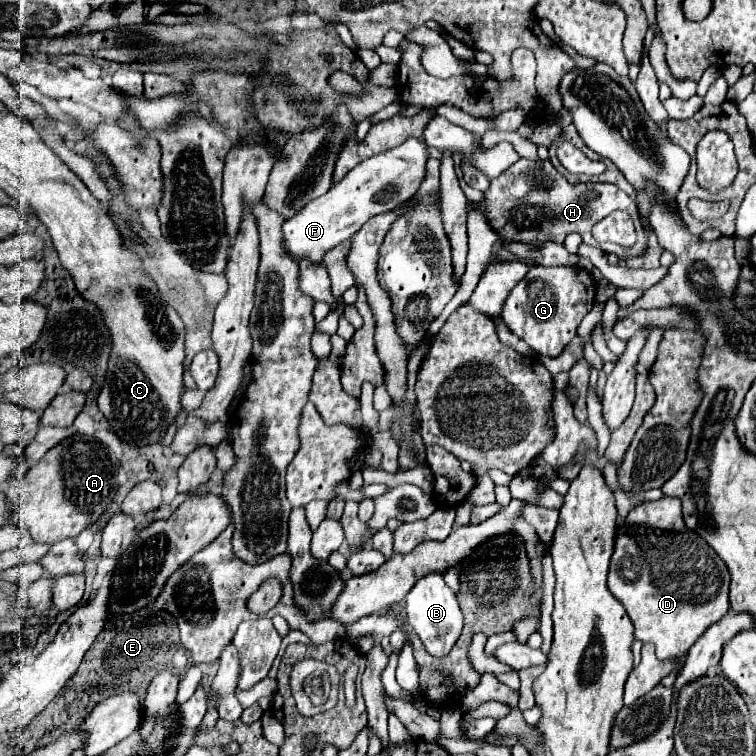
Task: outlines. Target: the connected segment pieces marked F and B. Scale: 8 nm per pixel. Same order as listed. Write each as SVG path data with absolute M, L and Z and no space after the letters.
M410 137L402 145L374 155L362 161L362 165L356 165L340 183L332 185L326 195L310 201L298 215L284 223L282 231L288 253L294 259L308 257L312 261L322 261L328 249L358 233L370 217L394 211L396 207L410 201L426 177L428 159L428 145L420 139Z
M430 573L430 577L422 577L422 581L418 581L418 585L414 585L414 589L408 593L406 603L408 603L406 605L406 613L408 613L406 621L420 637L426 651L438 659L446 657L462 633L464 621L462 621L462 611L458 607L456 595L444 583L442 575Z

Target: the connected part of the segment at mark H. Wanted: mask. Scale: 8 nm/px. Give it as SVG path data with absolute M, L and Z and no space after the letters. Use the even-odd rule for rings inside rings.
M518 159L508 171L504 171L500 177L490 181L490 187L484 193L482 203L472 203L476 209L480 209L488 221L488 225L504 239L504 241L558 241L562 243L568 233L580 233L586 245L600 247L606 254L613 253L620 259L627 256L637 257L644 255L646 251L646 237L642 231L642 224L638 209L634 201L620 191L616 185L610 183L568 183L548 161L542 163L542 159ZM622 209L630 213L637 229L637 241L634 247L612 248L611 243L596 243L592 237L592 227L612 211ZM544 219L550 221L544 231L538 231L538 223Z

